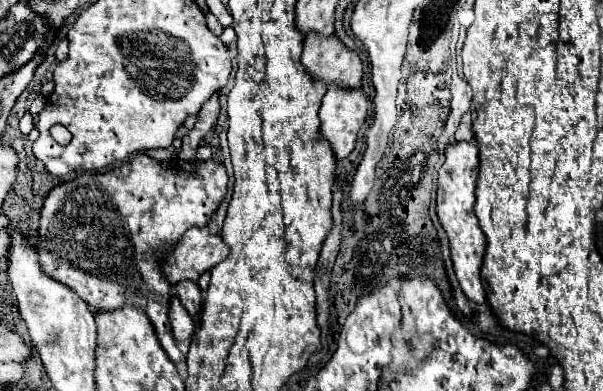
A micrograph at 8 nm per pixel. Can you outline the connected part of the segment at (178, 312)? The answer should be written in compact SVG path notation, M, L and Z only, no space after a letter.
M171 296L171 302L169 302L169 324L171 324L175 342L179 346L187 344L187 340L193 336L195 324L193 324L193 318L187 314L187 310L181 306L177 296Z

